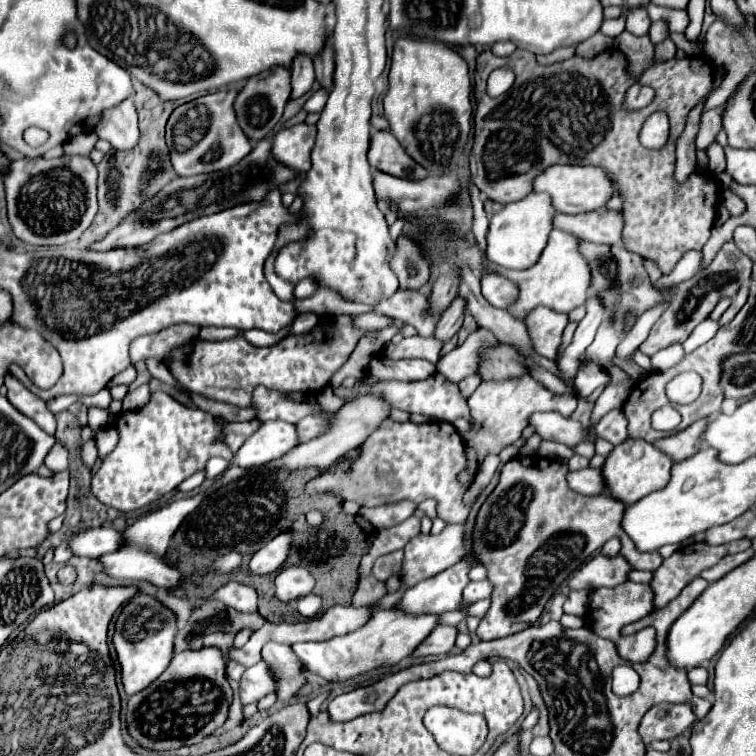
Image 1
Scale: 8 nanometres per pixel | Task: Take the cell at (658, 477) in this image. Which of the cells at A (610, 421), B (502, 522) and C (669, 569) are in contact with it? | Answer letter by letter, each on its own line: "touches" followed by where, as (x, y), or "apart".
A: touches (621, 442)
B: touches (617, 498)
C: apart

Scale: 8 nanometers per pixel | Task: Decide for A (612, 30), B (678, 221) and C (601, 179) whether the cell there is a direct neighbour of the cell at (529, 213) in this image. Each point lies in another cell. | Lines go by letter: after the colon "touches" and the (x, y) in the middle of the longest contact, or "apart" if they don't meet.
A: apart
B: touches (520, 199)
C: touches (550, 198)

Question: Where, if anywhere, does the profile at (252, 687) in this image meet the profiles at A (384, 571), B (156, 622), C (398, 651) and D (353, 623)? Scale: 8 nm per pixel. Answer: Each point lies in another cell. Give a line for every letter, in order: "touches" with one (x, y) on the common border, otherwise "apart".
A: apart
B: apart
C: apart
D: touches (253, 664)

